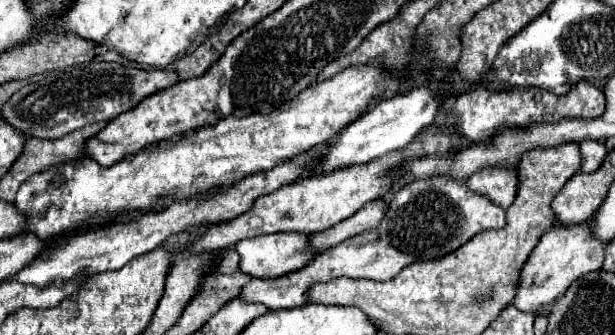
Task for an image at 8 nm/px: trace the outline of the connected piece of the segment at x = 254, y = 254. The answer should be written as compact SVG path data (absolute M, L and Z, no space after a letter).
M279 232L279 234L245 238L245 240L235 244L235 250L241 254L241 260L239 260L241 272L247 274L247 276L253 276L253 278L283 276L285 272L293 272L297 268L303 268L317 254L309 246L309 236L301 236L301 234L295 234L295 232L293 234Z

